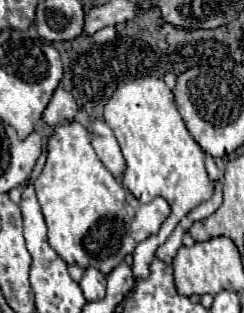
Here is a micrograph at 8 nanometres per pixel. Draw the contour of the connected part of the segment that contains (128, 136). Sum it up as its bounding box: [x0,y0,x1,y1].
[104,77,214,279]

